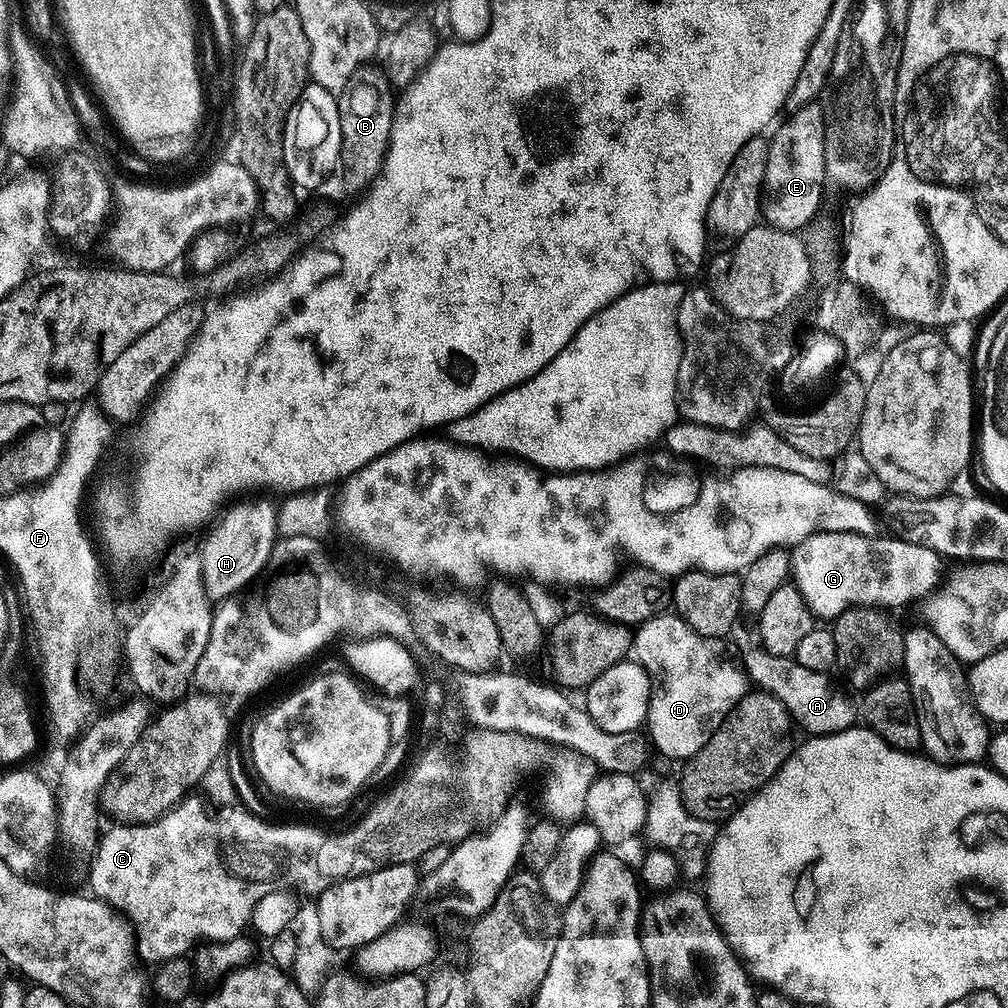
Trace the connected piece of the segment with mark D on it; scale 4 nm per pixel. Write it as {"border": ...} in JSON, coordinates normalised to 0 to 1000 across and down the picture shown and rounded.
{"border":[[[656,609],[637,617],[626,632],[626,650],[631,658],[639,662],[647,678],[641,729],[648,743],[663,754],[682,756],[688,748],[692,748],[692,744],[704,736],[707,722],[715,718],[722,705],[738,691],[739,669],[731,656],[722,652],[722,643],[718,638],[715,632],[692,629],[676,611],[670,609]]]}

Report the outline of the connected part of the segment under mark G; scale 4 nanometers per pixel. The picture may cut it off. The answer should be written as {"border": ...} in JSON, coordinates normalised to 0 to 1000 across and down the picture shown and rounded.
{"border":[[[810,528],[787,541],[785,572],[811,613],[826,615],[843,602],[890,605],[930,586],[938,557],[929,547],[900,534],[875,534],[838,528]]]}

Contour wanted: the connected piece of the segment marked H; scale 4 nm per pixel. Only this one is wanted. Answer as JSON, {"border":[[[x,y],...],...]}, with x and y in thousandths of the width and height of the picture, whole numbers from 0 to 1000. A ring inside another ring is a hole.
{"border":[[[244,496],[230,501],[218,514],[216,512],[213,515],[209,521],[211,524],[197,547],[202,585],[210,597],[219,597],[235,590],[247,582],[262,566],[276,535],[274,505],[275,501],[269,500],[266,496]]]}

